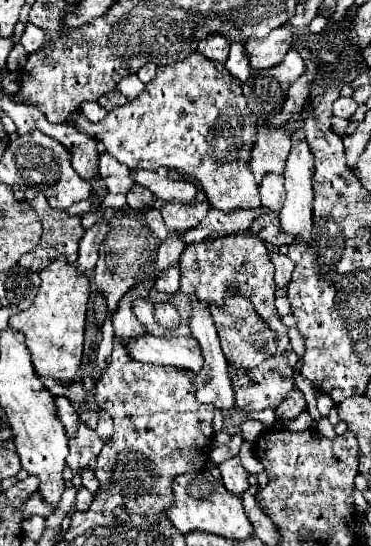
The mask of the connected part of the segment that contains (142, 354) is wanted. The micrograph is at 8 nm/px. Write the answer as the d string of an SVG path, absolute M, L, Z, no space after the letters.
M143 336L131 342L131 354L139 362L177 366L183 370L199 372L203 366L203 354L193 338L157 338Z

